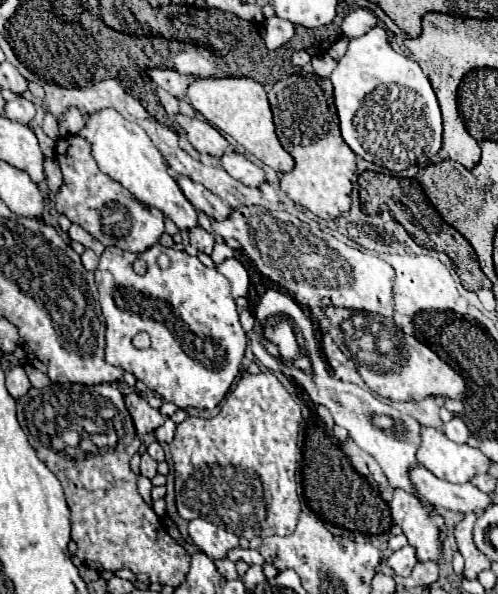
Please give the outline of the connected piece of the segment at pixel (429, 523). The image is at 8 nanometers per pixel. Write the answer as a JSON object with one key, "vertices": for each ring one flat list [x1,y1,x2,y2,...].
{"vertices":[[394,489,388,503,394,525,402,529,408,543,416,549,418,561,438,561,442,557,440,525,444,525,442,513,430,509,418,497,404,489]]}

